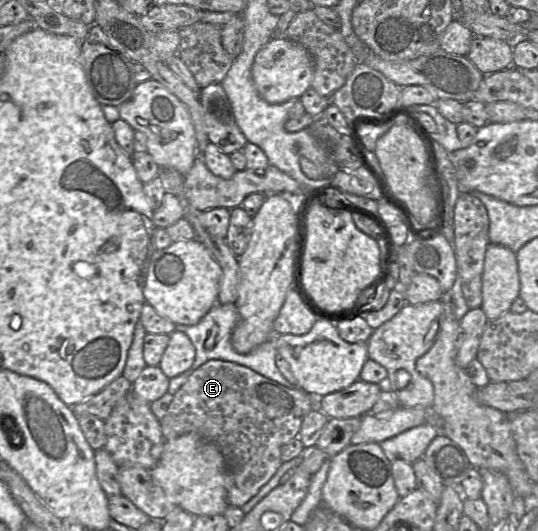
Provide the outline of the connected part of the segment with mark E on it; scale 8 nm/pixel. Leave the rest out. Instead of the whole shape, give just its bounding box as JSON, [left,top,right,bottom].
[160,359,319,507]

